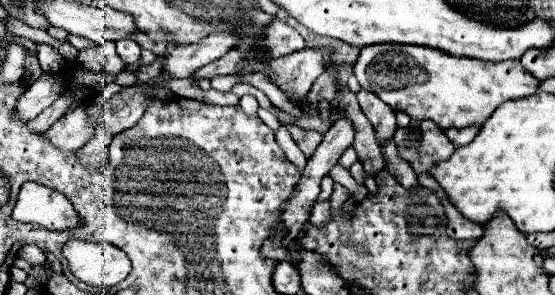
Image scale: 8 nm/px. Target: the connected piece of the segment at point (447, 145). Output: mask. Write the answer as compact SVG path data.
M411 121L405 129L397 129L393 139L399 155L409 161L417 173L429 173L435 163L455 151L455 145L433 121Z

